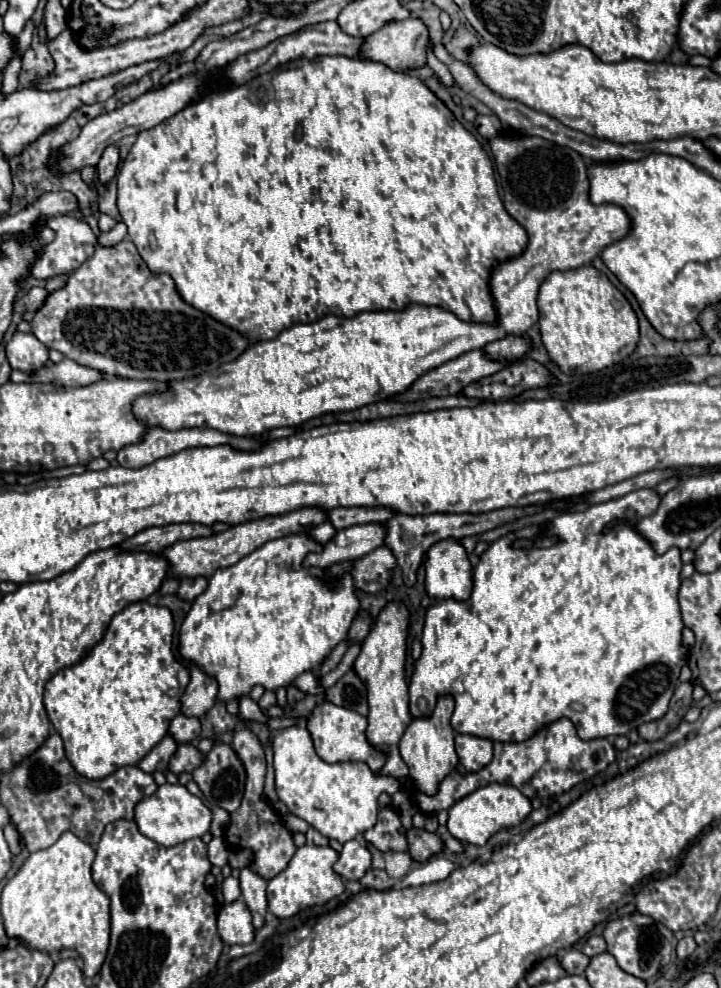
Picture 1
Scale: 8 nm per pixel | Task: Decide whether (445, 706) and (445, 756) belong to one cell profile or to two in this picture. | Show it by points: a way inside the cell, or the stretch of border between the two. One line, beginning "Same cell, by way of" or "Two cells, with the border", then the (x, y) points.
Same cell, by way of (447, 754)

